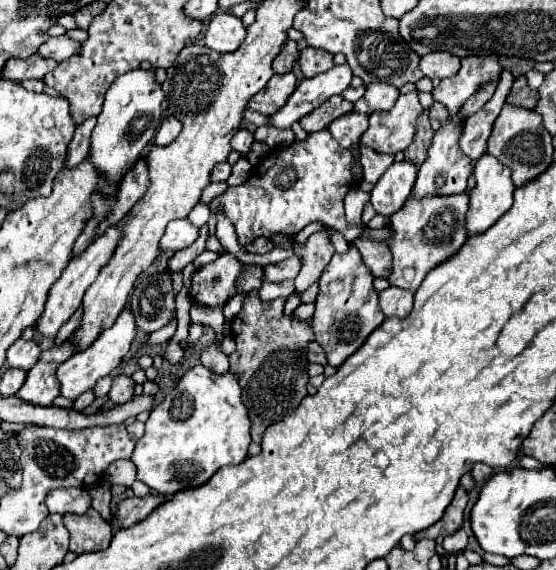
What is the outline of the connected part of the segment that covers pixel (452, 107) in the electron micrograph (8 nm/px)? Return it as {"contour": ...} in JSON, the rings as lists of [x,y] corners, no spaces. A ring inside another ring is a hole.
{"contour":[[[466,57],[462,59],[462,67],[454,77],[442,79],[440,85],[434,87],[434,101],[446,105],[450,115],[456,115],[464,101],[484,83],[496,81],[500,71],[502,65],[498,63],[498,57]]]}

